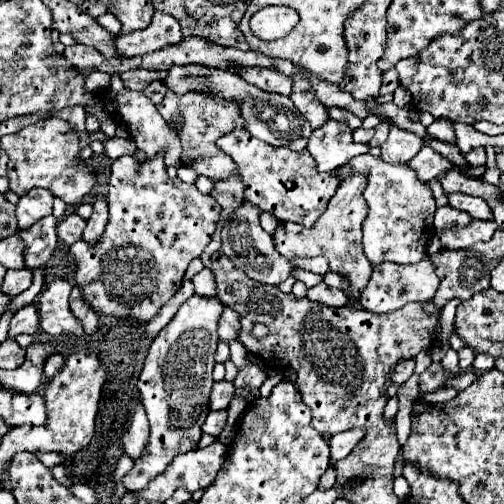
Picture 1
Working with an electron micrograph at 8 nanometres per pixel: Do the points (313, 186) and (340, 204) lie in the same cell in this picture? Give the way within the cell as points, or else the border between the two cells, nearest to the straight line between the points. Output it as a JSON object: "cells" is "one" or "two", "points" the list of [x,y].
{"cells":"two","points":[[300,225],[309,228],[319,220],[319,217],[323,215],[328,204],[331,202],[333,195],[340,187],[341,181]]}

